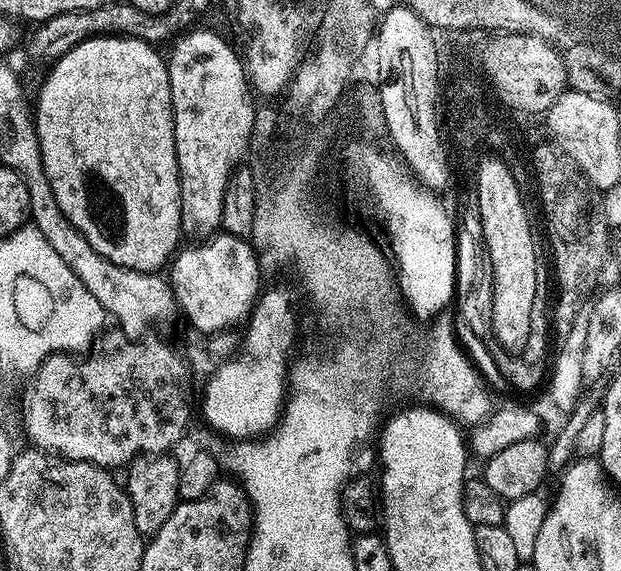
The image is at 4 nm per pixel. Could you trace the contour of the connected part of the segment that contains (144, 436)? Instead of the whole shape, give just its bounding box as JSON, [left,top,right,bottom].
[19,330,193,470]

